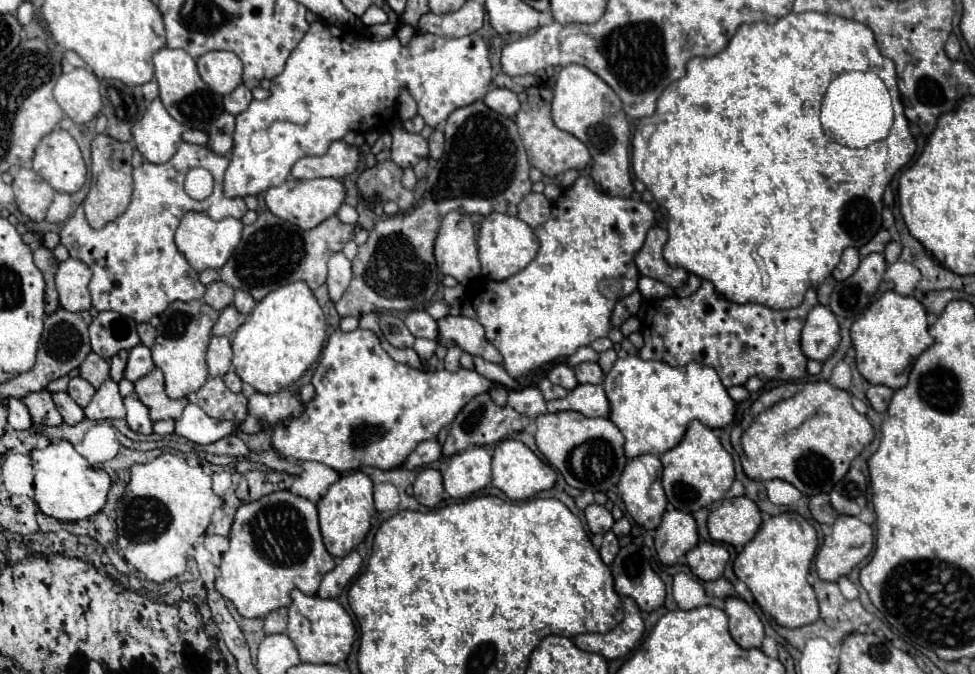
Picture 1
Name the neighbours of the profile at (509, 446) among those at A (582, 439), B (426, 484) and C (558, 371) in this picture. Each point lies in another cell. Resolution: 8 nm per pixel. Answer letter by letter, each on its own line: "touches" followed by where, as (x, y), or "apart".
A: touches (552, 467)
B: apart
C: apart

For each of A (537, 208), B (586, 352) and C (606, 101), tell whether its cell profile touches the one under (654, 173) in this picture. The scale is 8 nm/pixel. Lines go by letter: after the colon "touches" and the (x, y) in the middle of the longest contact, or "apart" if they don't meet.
A: apart
B: apart
C: touches (629, 153)

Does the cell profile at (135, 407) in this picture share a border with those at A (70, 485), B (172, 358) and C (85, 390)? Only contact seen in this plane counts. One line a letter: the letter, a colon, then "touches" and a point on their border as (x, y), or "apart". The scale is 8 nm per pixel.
A: apart
B: apart
C: apart

